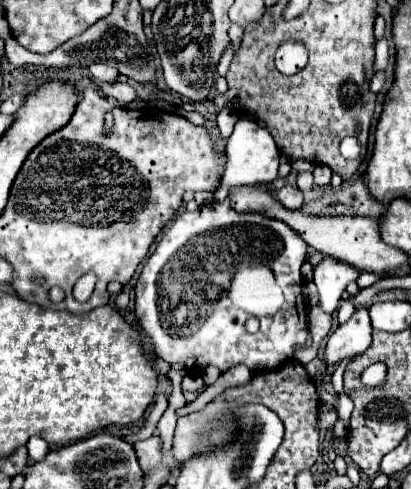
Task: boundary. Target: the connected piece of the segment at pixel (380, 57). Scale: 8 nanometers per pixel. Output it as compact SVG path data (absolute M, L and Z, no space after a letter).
M382 38L378 44L376 44L376 58L374 58L374 72L380 72L386 68L388 64L388 44L386 44L386 38Z

